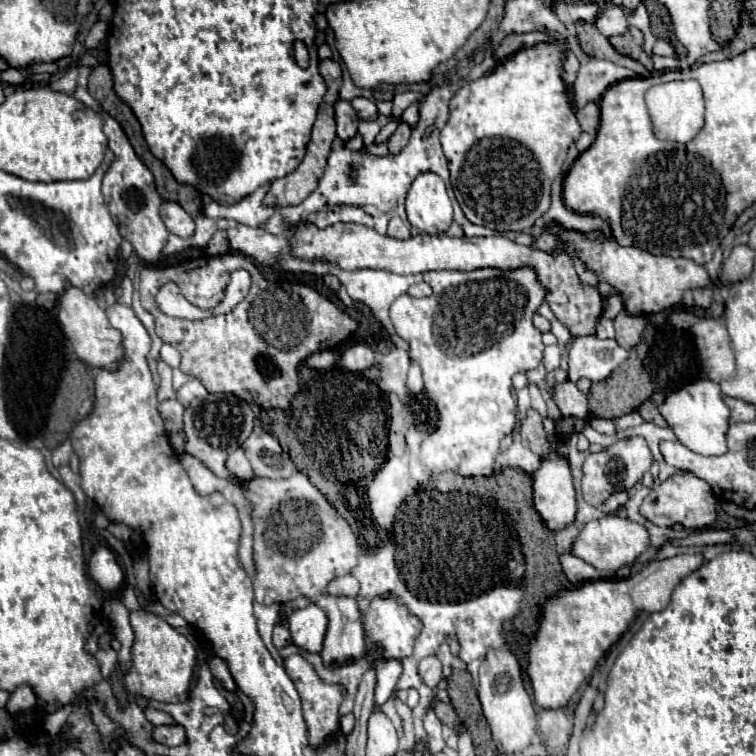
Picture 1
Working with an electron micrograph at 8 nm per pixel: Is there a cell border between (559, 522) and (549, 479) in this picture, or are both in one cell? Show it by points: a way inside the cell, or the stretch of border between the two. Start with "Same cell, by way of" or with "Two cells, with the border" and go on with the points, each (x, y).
Same cell, by way of (559, 501)

